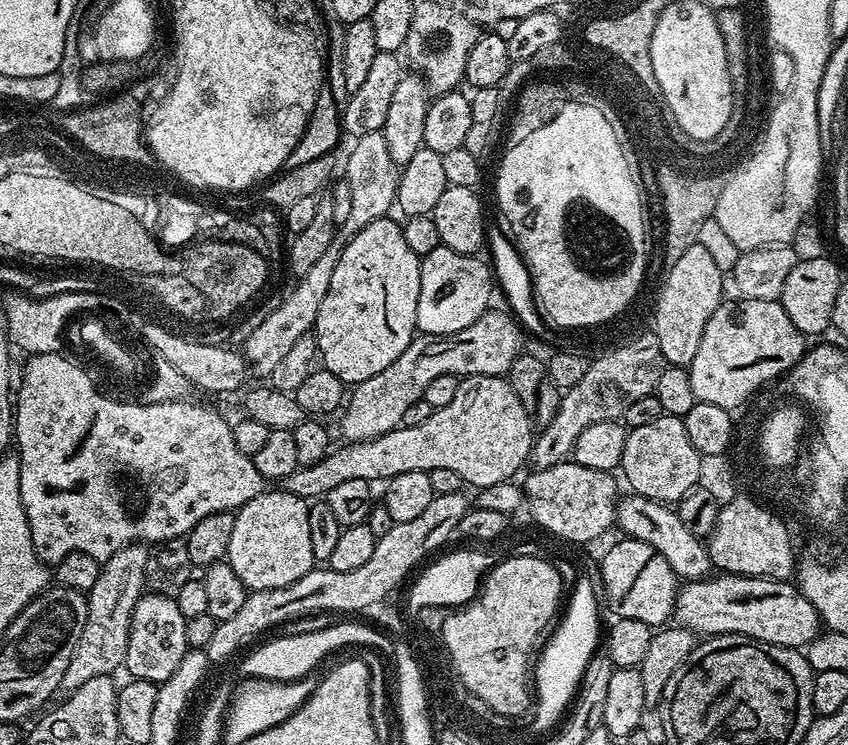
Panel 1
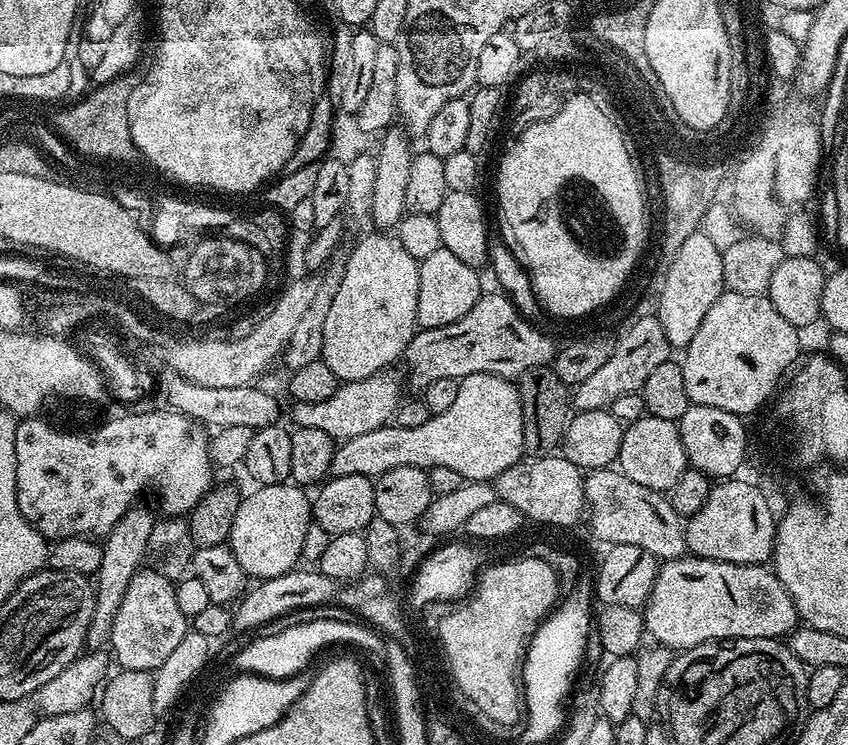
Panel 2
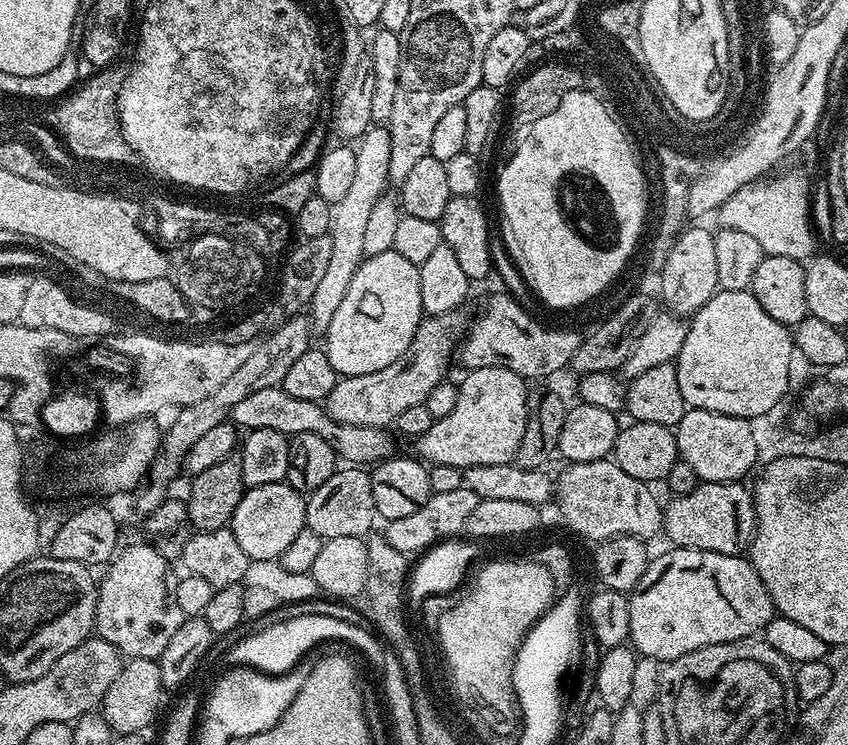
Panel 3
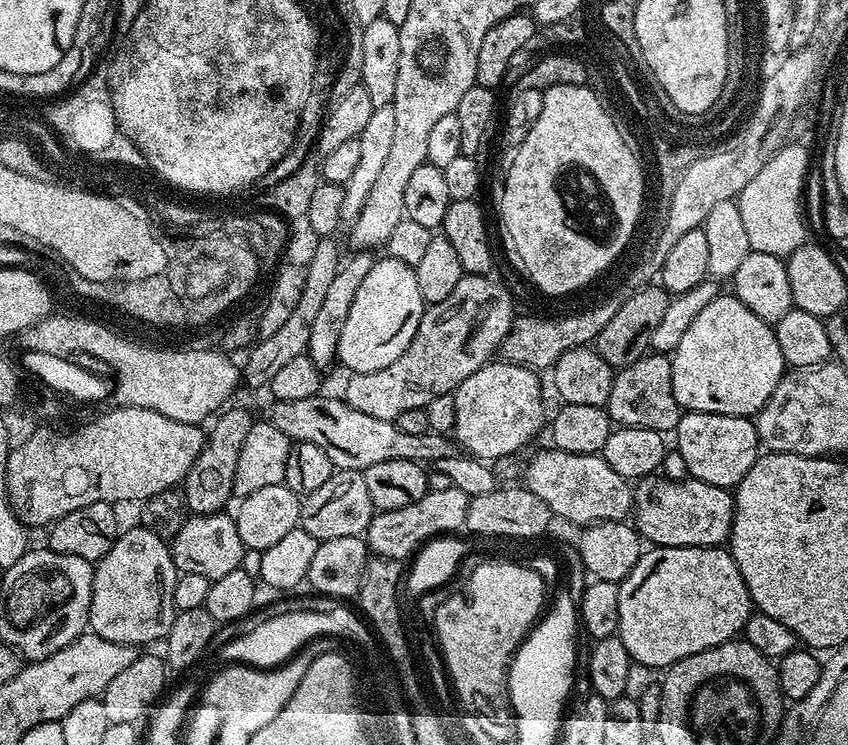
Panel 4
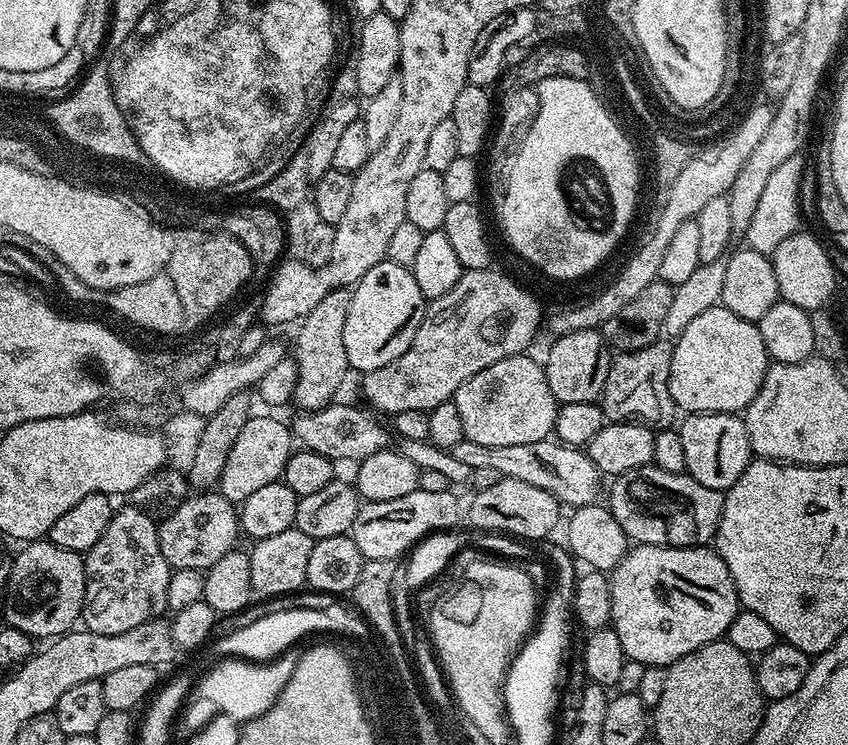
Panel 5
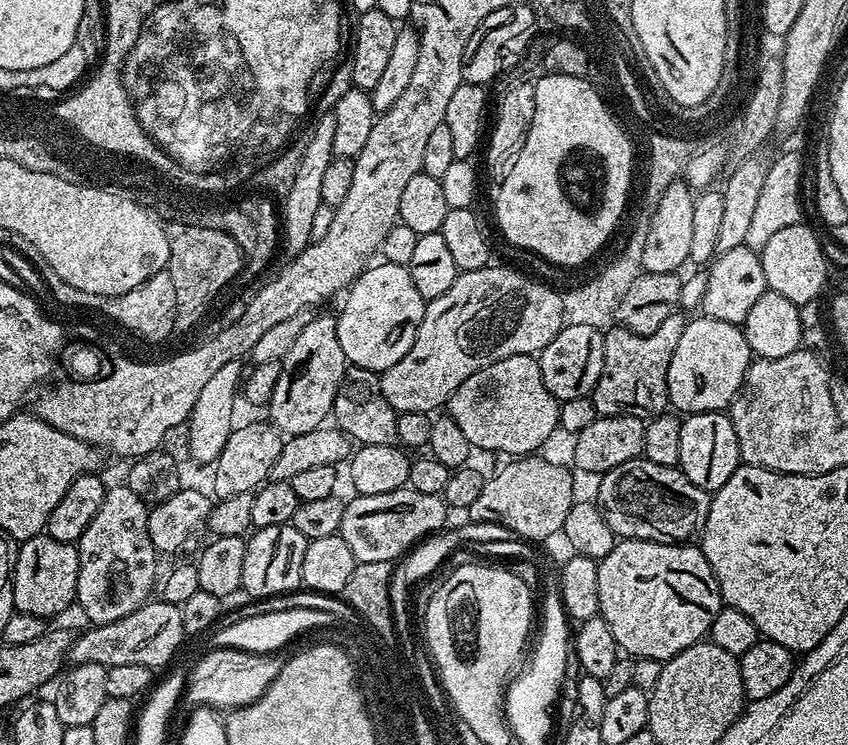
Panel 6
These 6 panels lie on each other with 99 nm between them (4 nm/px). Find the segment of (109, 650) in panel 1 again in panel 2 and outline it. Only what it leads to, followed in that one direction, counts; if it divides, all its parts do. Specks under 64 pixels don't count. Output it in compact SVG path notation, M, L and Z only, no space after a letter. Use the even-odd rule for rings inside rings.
M140 507L129 508L128 513L109 530L103 541L102 566L94 577L96 609L94 618L90 622L86 641L89 649L100 650L109 643L114 614L118 614L118 608L122 603L123 595L126 594L127 587L130 586L131 579L141 570L148 555L148 543L150 542L150 530L154 523L154 515L152 516L150 509Z

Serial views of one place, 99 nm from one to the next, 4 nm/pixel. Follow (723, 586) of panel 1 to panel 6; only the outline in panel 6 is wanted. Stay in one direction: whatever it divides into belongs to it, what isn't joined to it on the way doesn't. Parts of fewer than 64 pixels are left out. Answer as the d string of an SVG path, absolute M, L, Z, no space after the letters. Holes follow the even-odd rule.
M623 538L617 539L614 550L598 561L598 600L599 615L606 626L610 626L610 634L614 634L614 642L621 653L632 658L654 658L661 662L701 643L707 637L714 618L725 607L724 599L720 597L718 578L714 578L714 570L710 570L710 562L706 562L699 546L688 542L659 544Z

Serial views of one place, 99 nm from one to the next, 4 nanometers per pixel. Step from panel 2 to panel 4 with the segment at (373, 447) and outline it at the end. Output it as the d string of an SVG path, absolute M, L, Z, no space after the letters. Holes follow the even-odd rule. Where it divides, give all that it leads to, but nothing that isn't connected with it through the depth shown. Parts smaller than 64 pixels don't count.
M489 362L474 370L454 393L454 439L467 455L485 462L519 453L519 448L546 424L544 392L536 377L539 375L521 364L496 363Z

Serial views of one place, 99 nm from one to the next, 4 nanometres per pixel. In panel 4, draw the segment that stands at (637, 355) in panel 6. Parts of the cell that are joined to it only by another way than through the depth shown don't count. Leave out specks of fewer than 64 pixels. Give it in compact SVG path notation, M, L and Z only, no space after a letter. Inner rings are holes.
M645 354L630 366L619 369L612 378L607 405L613 425L621 428L645 428L661 434L671 433L682 415L680 403L674 398L672 362L664 354Z

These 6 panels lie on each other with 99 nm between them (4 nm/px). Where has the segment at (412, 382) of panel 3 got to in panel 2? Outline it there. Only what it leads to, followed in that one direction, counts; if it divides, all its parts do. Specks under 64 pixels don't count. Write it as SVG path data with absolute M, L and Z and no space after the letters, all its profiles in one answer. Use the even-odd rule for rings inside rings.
M385 370L382 372L372 372L370 378L362 378L361 380L346 380L337 383L334 394L330 394L330 398L326 398L322 402L314 402L313 404L297 404L293 403L292 407L292 424L298 428L313 428L314 430L323 430L324 433L330 434L330 438L337 442L341 440L349 440L350 438L358 438L358 434L367 434L369 430L378 430L385 427L395 417L396 409L402 403L402 395L400 396L400 380L402 384L402 376L396 370Z

